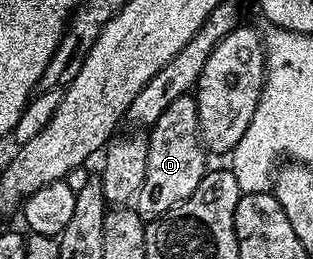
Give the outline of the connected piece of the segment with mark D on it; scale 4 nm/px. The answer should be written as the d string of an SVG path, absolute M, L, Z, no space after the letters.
M193 95L176 98L149 129L148 139L148 174L144 174L144 186L140 186L136 197L136 210L147 222L187 200L206 176L208 152L198 133L197 99Z

